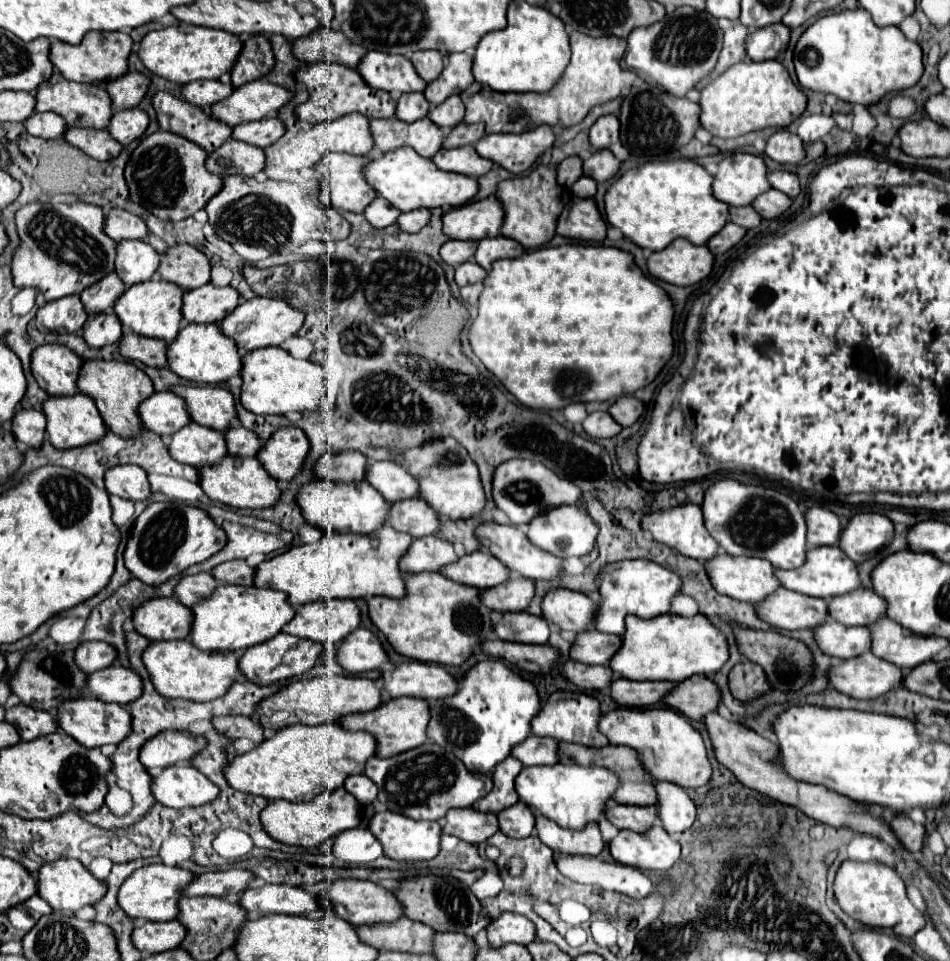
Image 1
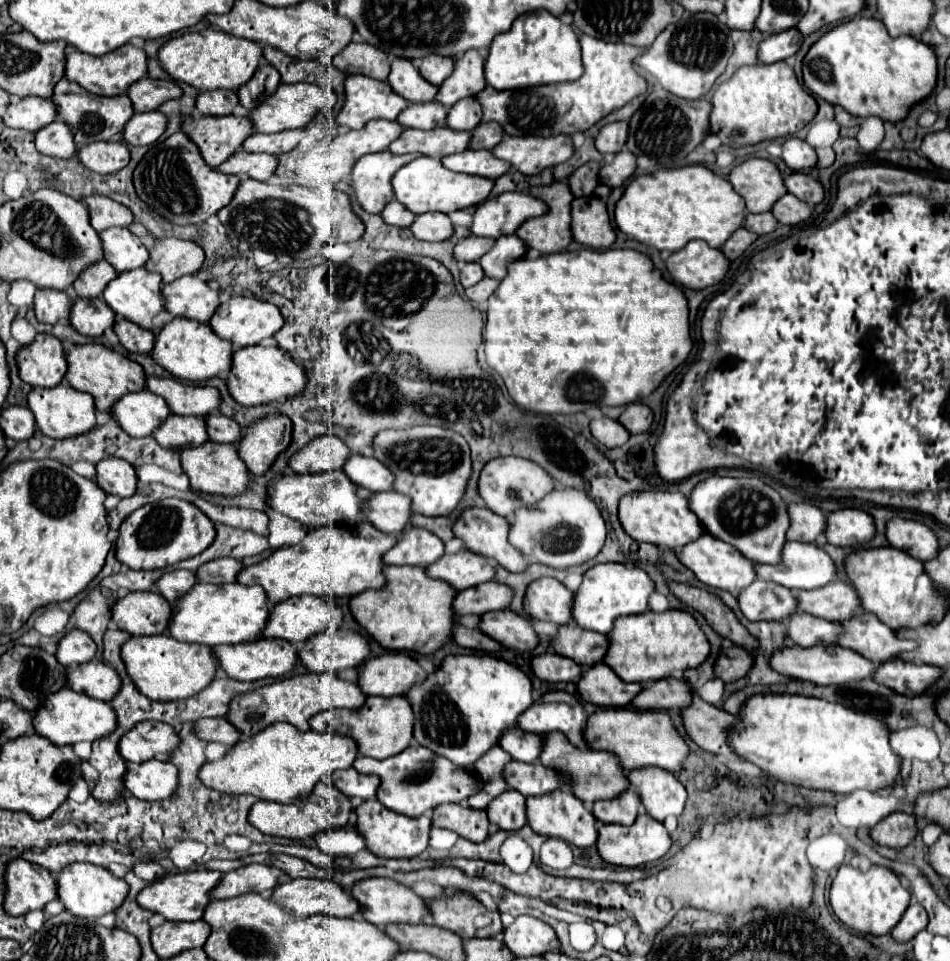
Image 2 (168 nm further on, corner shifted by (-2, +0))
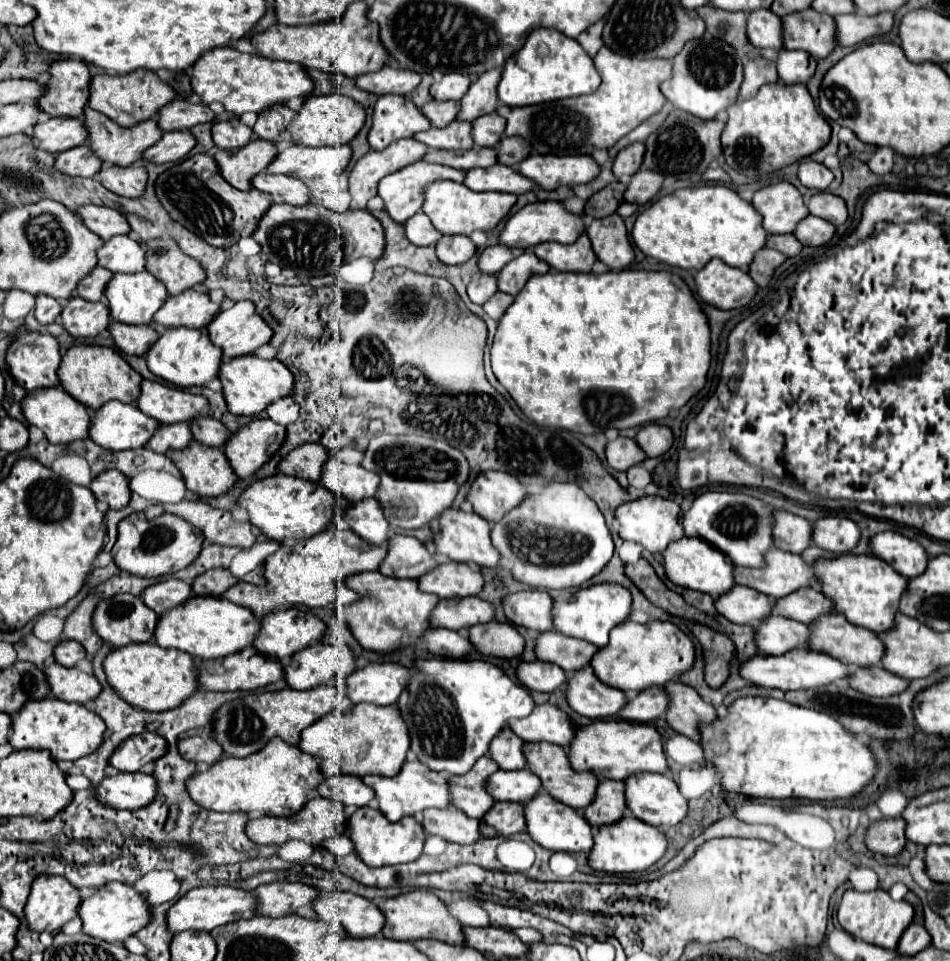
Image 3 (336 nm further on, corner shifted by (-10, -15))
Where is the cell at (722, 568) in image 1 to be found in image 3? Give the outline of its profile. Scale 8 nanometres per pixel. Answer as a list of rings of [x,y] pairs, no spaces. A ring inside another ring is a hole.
[[[699,537],[679,539],[677,543],[673,543],[673,547],[665,549],[663,559],[665,559],[667,577],[679,587],[707,593],[713,599],[729,593],[735,587],[735,577],[733,577],[735,565],[733,565],[733,561]]]

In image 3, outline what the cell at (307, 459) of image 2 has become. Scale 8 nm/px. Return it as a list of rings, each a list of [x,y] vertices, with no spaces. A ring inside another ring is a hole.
[[[305,443],[293,449],[281,463],[279,471],[291,477],[309,479],[313,483],[321,481],[321,473],[325,463],[329,461],[329,451],[319,443]]]

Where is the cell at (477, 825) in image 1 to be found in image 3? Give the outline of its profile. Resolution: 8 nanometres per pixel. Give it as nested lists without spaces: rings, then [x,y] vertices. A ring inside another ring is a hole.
[[[453,807],[449,811],[425,811],[423,827],[429,835],[437,835],[445,841],[461,845],[473,845],[483,837],[479,831],[479,821],[469,819],[463,811]]]

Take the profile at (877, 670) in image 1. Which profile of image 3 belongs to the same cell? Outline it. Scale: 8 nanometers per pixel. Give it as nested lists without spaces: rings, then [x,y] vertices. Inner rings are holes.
[[[787,651],[785,655],[777,655],[777,657],[757,655],[757,657],[749,659],[747,663],[741,665],[741,675],[759,687],[773,687],[773,689],[781,689],[781,691],[797,691],[797,689],[825,687],[825,685],[831,685],[839,679],[847,679],[847,677],[851,677],[851,669],[827,653]]]

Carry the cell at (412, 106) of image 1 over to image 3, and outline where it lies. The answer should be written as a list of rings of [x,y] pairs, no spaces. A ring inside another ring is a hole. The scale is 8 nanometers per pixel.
[[[453,121],[451,125],[439,129],[429,127],[427,131],[419,131],[413,135],[413,139],[429,145],[431,149],[471,149],[471,123],[465,121]]]

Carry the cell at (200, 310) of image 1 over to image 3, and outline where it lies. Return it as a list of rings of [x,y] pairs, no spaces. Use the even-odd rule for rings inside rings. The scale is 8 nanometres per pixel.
[[[189,289],[177,297],[169,297],[153,319],[165,327],[205,329],[219,311],[219,303],[211,301],[207,293]]]

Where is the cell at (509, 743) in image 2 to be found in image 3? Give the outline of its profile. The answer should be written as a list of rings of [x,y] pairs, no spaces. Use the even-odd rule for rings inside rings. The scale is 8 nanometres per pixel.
[[[511,729],[501,731],[501,735],[497,735],[497,739],[493,739],[491,757],[505,771],[527,769],[527,759],[523,753],[523,741],[517,735],[513,735]]]

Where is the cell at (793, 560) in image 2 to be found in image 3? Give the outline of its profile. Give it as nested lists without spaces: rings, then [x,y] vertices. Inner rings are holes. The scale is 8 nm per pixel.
[[[781,549],[769,551],[769,567],[737,567],[737,583],[757,589],[765,595],[773,595],[775,599],[787,597],[803,587],[819,587],[813,569],[803,557]]]

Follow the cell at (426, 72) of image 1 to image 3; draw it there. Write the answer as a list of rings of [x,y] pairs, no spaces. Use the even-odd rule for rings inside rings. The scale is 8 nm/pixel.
[[[447,73],[431,85],[431,95],[437,101],[449,101],[449,99],[459,101],[461,95],[465,95],[465,91],[469,89],[469,83],[471,83],[469,77],[461,73]]]

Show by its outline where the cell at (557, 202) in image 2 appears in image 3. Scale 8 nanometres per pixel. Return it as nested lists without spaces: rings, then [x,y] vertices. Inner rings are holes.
[[[581,233],[579,239],[571,245],[561,245],[555,241],[539,243],[533,247],[533,253],[549,263],[553,271],[591,271],[597,259],[585,233]]]

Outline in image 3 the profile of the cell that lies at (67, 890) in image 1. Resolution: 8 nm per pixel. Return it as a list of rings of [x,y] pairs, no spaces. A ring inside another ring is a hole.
[[[113,881],[99,887],[93,895],[81,901],[79,917],[83,921],[83,933],[105,939],[109,943],[121,943],[125,937],[137,933],[149,921],[149,903],[131,885]]]

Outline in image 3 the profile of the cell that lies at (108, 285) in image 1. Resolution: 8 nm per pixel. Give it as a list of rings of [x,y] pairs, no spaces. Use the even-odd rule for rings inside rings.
[[[95,267],[95,271],[91,271],[87,277],[81,279],[81,283],[77,285],[77,295],[85,301],[103,301],[105,289],[111,281],[113,273],[105,271],[103,267]]]

